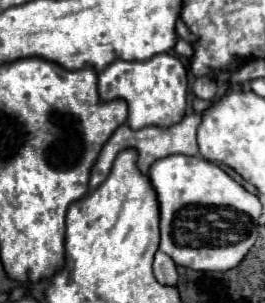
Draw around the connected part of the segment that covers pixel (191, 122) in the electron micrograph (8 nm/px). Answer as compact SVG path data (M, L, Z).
M189 115L189 117L183 117L179 123L171 125L171 127L157 127L157 125L151 125L151 127L143 127L139 131L131 129L129 125L119 125L115 129L115 133L109 137L109 141L103 145L93 169L91 169L91 177L89 177L89 191L95 189L95 185L101 185L101 181L105 181L105 177L109 175L109 169L117 157L119 151L127 149L127 147L135 147L139 151L139 169L143 173L147 173L147 169L151 167L153 161L157 159L163 159L167 155L175 155L175 153L181 153L181 155L197 155L199 149L197 149L197 141L195 141L195 131L197 131L197 125L201 121L201 115Z

